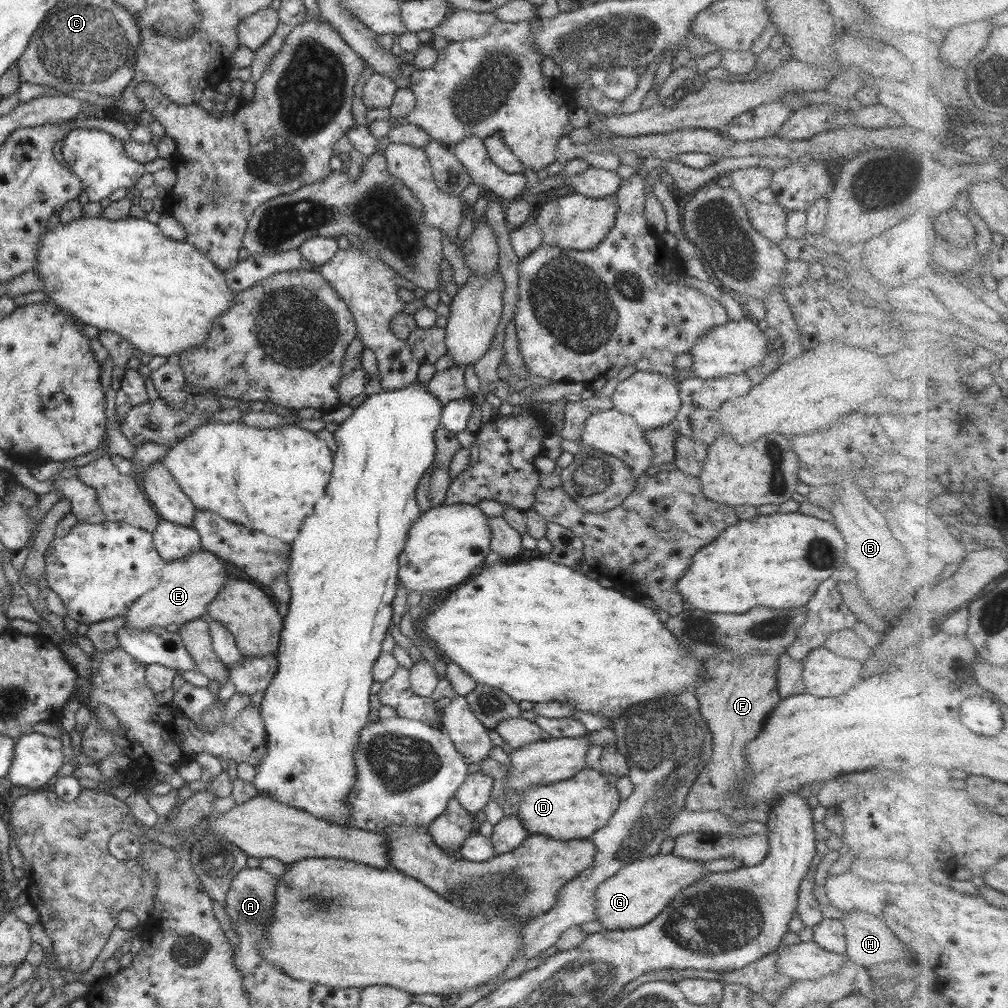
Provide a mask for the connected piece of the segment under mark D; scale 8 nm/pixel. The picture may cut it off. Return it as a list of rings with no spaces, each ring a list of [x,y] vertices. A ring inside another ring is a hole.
[[[584,767],[573,778],[554,784],[539,784],[529,788],[526,793],[520,794],[517,814],[523,820],[530,834],[546,835],[560,841],[589,839],[597,830],[608,824],[621,800],[617,787],[610,784],[606,777],[601,775],[601,771],[598,772],[596,769]]]

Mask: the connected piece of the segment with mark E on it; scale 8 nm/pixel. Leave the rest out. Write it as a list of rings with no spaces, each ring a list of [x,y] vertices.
[[[198,552],[180,560],[168,562],[162,570],[160,584],[146,595],[140,596],[126,612],[124,627],[146,630],[150,627],[164,627],[176,624],[178,627],[188,621],[207,615],[208,605],[218,597],[231,577],[226,572],[223,560],[212,552]]]

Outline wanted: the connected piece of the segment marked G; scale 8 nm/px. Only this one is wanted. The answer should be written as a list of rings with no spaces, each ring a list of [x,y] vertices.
[[[672,852],[667,855],[659,853],[625,864],[614,876],[596,887],[595,920],[606,931],[633,929],[648,924],[678,892],[709,872],[700,863],[702,861],[676,856]]]

